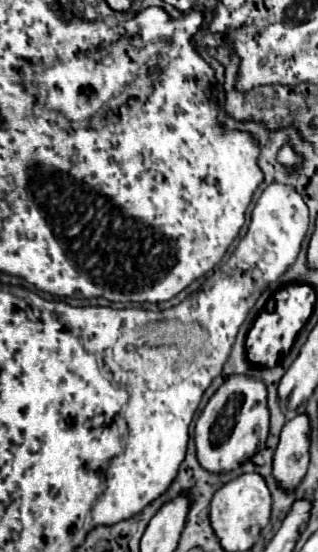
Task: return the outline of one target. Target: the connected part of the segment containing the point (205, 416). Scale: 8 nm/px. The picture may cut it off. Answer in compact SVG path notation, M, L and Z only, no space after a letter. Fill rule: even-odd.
M229 376L227 382L211 396L195 426L197 460L211 474L227 474L249 462L265 446L269 434L269 410L265 384L249 376ZM225 436L225 438L217 438Z

